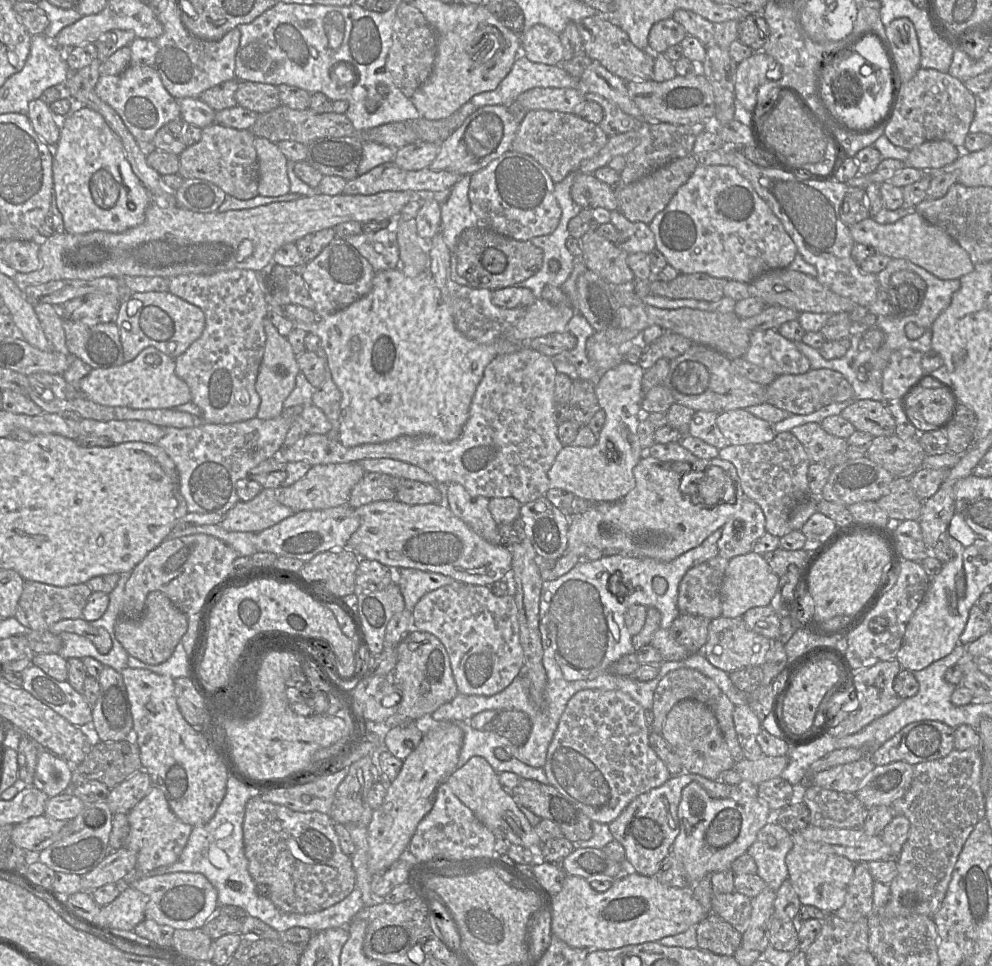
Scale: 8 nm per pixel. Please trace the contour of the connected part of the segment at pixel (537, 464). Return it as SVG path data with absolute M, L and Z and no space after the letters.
M524 346L515 353L497 355L486 366L472 398L469 417L456 440L444 442L427 435L401 435L387 442L346 447L339 439L329 438L327 434L307 434L294 445L283 446L274 457L280 457L282 462L303 461L311 466L363 459L395 459L422 468L435 477L438 483L459 483L472 496L488 499L511 497L522 505L544 496L549 490L548 471L563 447L557 437L558 425L553 418L556 375L552 358Z

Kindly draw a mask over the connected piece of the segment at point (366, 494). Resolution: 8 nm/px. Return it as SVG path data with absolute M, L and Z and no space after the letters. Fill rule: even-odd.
M378 472L366 473L352 488L348 504L358 508L376 501L395 500L402 479Z

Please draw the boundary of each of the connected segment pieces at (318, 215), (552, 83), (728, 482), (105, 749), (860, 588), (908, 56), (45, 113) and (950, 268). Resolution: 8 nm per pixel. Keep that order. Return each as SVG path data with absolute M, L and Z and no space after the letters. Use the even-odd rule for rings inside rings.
M385 191L373 195L329 196L316 193L287 202L274 202L243 210L225 212L195 212L178 206L163 208L152 201L146 209L144 221L121 233L93 231L86 234L55 233L41 239L39 245L40 267L30 273L10 272L10 277L20 287L43 284L54 280L91 280L100 277L147 276L171 278L179 275L212 275L232 269L265 272L273 264L275 252L284 244L296 243L307 234L340 223L355 221L363 225L371 221L396 220L403 207L411 200L422 202L433 197L433 192Z
M519 55L507 76L493 91L474 95L469 101L476 108L510 105L522 93L534 88L580 89L579 79L571 77L561 65L534 63Z
M711 465L702 473L705 478L696 477L689 486L690 498L694 504L718 505L735 502L734 483L721 467Z
M132 728L130 737L123 741L100 741L91 748L82 763L72 766L71 781L63 793L73 795L75 788L92 780L104 783L109 789L114 788L142 769L136 732Z
M858 533L838 540L831 549L816 561L806 579L806 589L808 588L814 601L814 615L809 624L815 629L821 629L824 627L824 622L836 616L847 616L846 621L855 619L875 591L888 561L887 545L876 535Z
M905 17L894 19L886 26L886 36L901 82L911 80L920 67L920 46L912 22Z
M40 98L32 100L28 105L27 115L34 131L48 146L58 143L60 120L53 115L50 106Z
M915 211L891 224L879 224L868 217L851 225L849 230L855 243L869 245L890 258L908 260L942 280L960 280L974 269L969 254L953 238Z

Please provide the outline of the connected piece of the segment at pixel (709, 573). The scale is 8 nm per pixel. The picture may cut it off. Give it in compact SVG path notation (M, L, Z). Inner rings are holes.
M716 556L689 569L679 584L680 614L716 619L722 615L721 587L729 560Z

